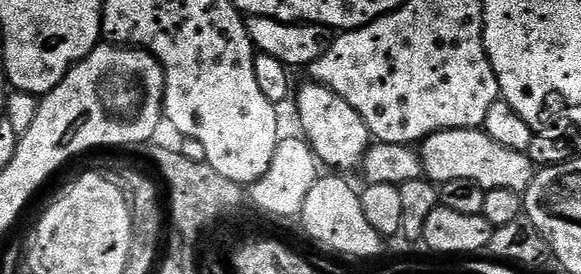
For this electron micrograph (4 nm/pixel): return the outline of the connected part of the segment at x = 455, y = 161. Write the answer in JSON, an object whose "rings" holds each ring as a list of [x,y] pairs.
{"rings":[[[478,128],[435,132],[422,141],[418,151],[424,163],[424,176],[437,186],[454,182],[454,178],[466,178],[483,188],[505,188],[523,194],[538,171],[527,152],[506,150],[506,146],[498,146]]]}

